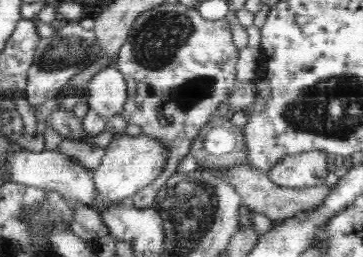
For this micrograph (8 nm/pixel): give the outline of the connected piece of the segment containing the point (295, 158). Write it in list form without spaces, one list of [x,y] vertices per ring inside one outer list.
[[[324,151],[289,154],[268,171],[268,176],[279,187],[311,188],[325,183],[330,163],[331,156]]]

